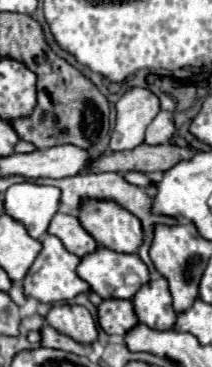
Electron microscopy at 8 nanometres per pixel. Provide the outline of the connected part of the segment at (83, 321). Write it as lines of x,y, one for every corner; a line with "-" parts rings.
57,304
49,310
45,316
47,324
55,328
61,334
71,336
73,340
81,344
91,344
97,340
97,326
93,316
83,306
71,306
71,304

